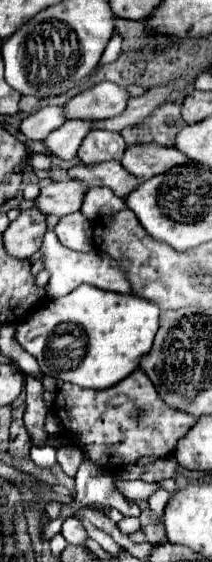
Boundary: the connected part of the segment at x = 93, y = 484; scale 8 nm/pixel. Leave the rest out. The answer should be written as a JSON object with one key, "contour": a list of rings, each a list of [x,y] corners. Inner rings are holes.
{"contour":[[[87,456],[83,458],[83,462],[75,474],[75,486],[77,486],[75,502],[61,510],[61,520],[51,520],[49,524],[43,526],[45,538],[53,538],[61,530],[63,518],[73,516],[75,510],[79,510],[81,506],[89,506],[89,504],[101,504],[101,506],[117,508],[123,516],[139,516],[137,502],[127,500],[119,492],[119,488],[115,486],[113,476]]]}

